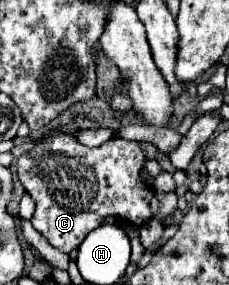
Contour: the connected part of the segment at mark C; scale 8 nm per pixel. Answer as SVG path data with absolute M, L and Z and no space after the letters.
M54 134L44 138L32 152L16 162L18 178L32 196L36 212L32 226L58 250L70 254L84 236L100 226L108 216L122 218L136 226L152 218L150 202L154 192L140 178L146 156L138 142L112 138L98 148L82 146L74 134Z

